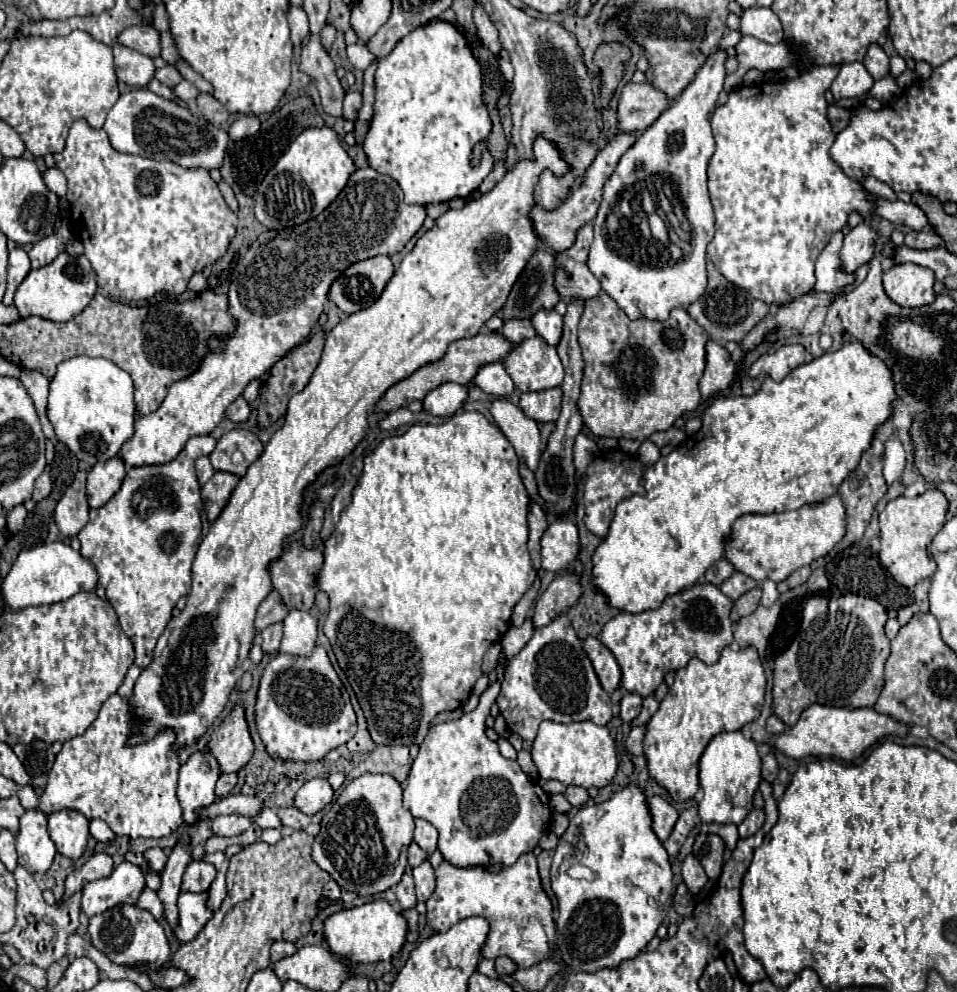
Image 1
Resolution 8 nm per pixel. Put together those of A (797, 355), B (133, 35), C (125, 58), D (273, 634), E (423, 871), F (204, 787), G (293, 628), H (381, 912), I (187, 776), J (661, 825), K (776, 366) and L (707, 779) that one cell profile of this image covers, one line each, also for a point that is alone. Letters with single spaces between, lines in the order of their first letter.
A K
B
C
D
E
F I
G
H
J
L

